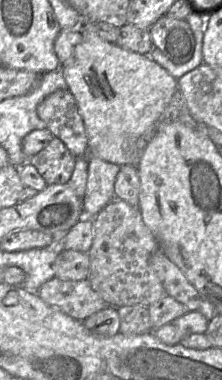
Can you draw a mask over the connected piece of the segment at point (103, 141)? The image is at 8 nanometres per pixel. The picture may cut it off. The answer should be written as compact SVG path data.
M82 20L79 30L81 42L75 47L73 55L61 64L60 69L73 94L79 113L83 119L88 139L88 153L106 162L119 166L136 164L138 160L138 139L147 131L158 126L161 115L178 89L178 81L166 69L145 54L139 54L115 43L103 40L97 32L97 22Z

